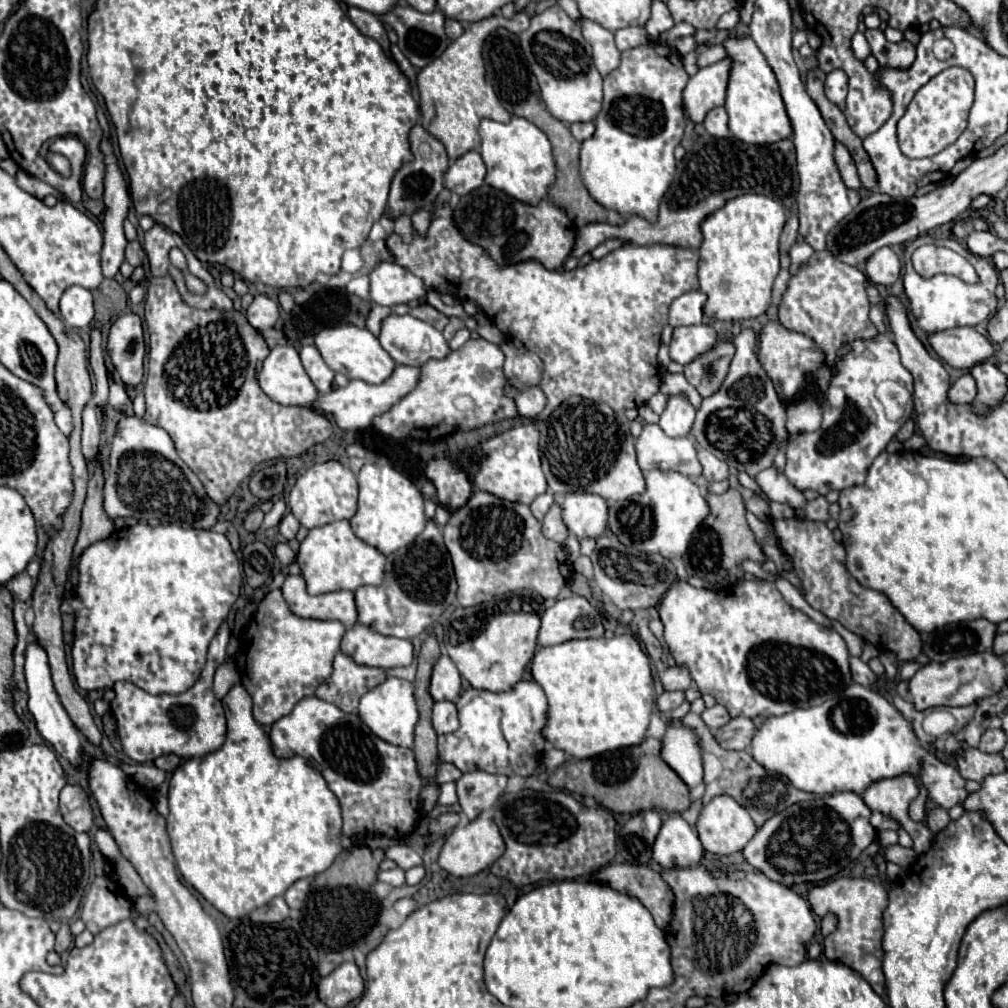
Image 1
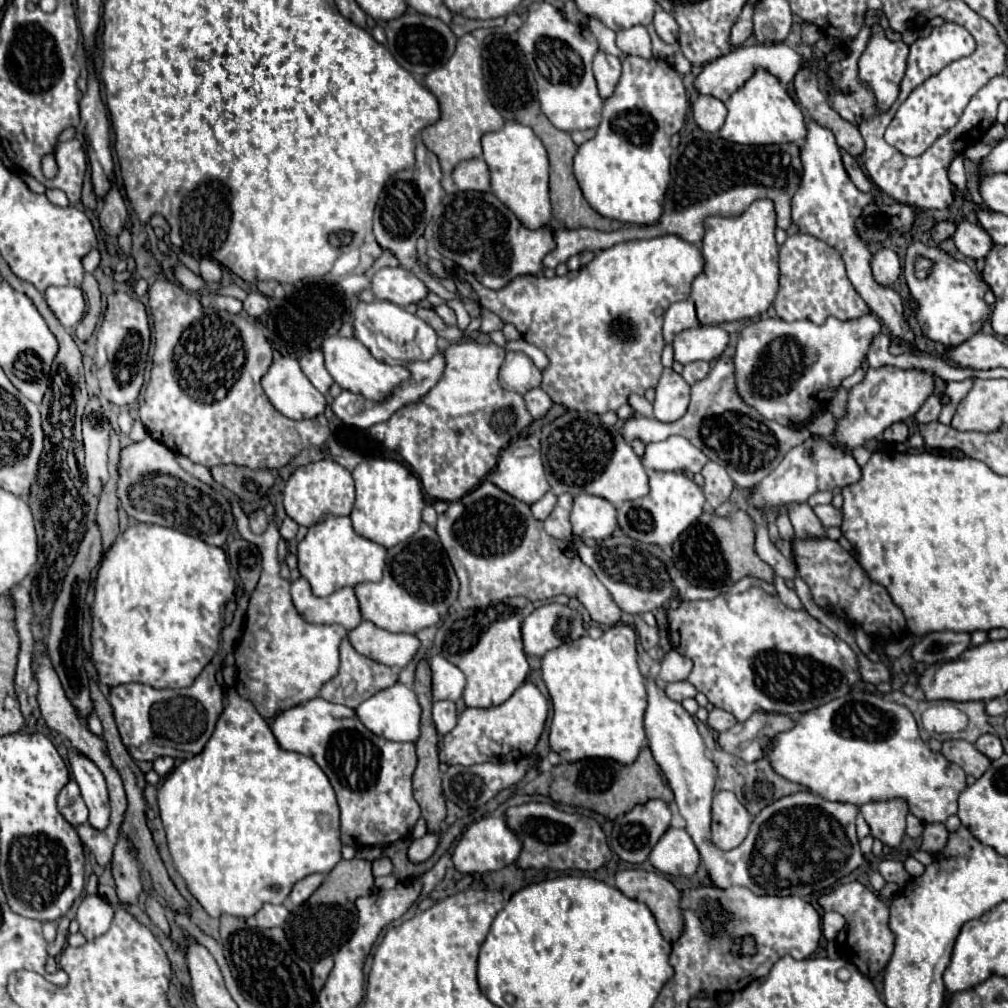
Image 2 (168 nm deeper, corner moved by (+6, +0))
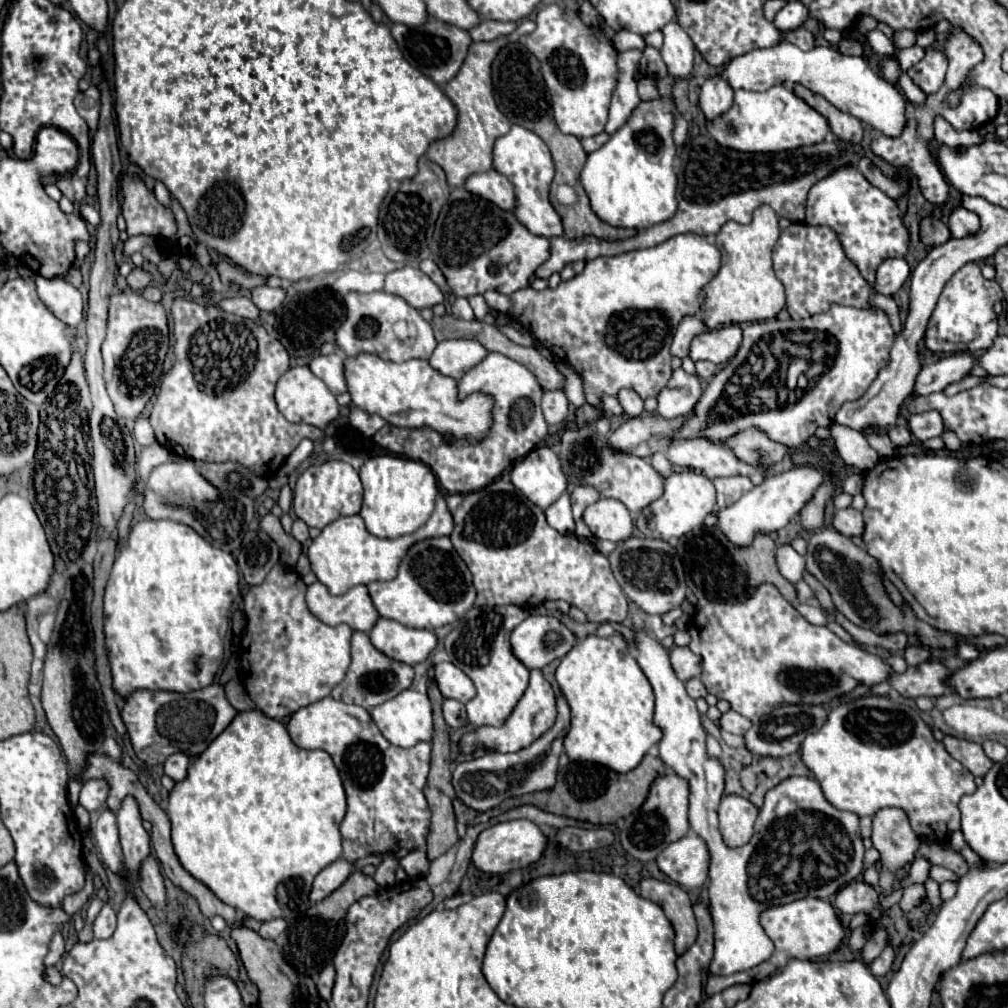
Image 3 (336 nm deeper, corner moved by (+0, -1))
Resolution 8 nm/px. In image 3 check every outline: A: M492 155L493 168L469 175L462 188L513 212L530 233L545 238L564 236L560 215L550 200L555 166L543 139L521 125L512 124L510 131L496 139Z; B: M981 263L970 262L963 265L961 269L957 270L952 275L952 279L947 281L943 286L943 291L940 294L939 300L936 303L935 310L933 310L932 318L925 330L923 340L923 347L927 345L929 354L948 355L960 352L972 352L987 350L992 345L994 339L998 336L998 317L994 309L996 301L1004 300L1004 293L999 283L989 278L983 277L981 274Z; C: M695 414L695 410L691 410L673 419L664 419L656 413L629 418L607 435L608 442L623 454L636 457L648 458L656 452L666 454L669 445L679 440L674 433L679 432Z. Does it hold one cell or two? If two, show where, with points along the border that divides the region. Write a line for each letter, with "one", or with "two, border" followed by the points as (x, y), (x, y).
A: two, border (493, 168), (500, 172), (512, 186), (514, 194), (514, 207), (512, 211)
B: one
C: one

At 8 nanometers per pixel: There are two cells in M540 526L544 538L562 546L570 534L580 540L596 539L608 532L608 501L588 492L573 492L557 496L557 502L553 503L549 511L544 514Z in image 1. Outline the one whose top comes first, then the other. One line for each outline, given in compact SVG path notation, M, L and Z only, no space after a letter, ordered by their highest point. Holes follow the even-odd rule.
M573 492L557 496L562 519L580 540L596 539L608 532L608 501L597 494Z
M558 502L553 503L549 511L544 514L544 518L540 520L540 526L544 538L557 542L557 544L562 546L571 534L563 523L562 510L560 510Z

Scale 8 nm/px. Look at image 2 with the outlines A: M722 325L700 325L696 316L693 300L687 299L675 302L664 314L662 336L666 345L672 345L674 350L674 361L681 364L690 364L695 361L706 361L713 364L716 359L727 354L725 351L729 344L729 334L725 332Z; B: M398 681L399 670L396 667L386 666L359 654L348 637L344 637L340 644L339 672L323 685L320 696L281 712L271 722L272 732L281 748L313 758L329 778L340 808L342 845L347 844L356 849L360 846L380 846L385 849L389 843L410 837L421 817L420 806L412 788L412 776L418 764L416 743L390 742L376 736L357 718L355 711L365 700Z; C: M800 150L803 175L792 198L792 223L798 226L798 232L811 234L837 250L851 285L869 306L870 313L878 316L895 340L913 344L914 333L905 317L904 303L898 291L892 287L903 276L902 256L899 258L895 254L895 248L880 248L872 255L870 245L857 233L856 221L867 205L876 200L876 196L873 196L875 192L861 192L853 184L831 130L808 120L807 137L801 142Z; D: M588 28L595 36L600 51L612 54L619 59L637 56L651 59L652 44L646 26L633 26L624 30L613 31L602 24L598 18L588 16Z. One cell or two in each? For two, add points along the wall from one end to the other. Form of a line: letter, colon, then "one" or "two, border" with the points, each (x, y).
A: two, border (699, 325), (683, 329), (673, 338), (672, 344)
B: two, border (319, 696), (328, 701), (347, 705), (354, 710)
C: two, border (872, 255), (870, 262), (872, 277), (881, 285), (891, 287)
D: two, border (616, 31), (615, 44), (625, 55)

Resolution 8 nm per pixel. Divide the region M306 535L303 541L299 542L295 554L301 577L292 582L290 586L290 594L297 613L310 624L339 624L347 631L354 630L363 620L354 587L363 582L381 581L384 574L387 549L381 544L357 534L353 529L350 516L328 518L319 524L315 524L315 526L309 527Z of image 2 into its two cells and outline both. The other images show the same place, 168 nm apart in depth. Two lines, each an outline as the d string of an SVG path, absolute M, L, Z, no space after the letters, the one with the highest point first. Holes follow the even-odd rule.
M350 516L328 518L309 530L296 550L301 577L309 582L313 594L330 596L336 590L355 587L363 582L380 582L384 574L387 549L360 536L353 529Z
M299 577L291 583L290 594L297 613L310 624L339 624L351 631L363 620L354 587L320 597L313 594L306 578Z

